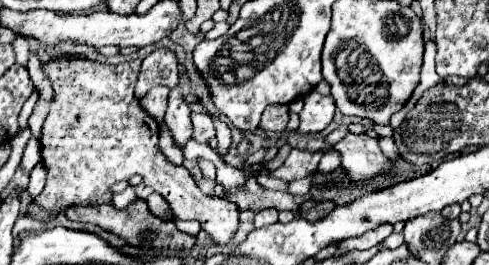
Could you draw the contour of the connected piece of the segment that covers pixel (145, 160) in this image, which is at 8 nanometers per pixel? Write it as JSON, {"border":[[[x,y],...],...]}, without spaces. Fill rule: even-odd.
{"border":[[[60,59],[44,65],[54,85],[54,101],[42,127],[42,163],[48,171],[44,191],[34,199],[44,209],[108,203],[110,185],[140,175],[160,193],[176,219],[198,219],[214,243],[228,243],[238,229],[238,207],[222,197],[204,195],[184,167],[176,167],[158,149],[158,123],[134,97],[142,61],[102,65],[86,59]]]}

